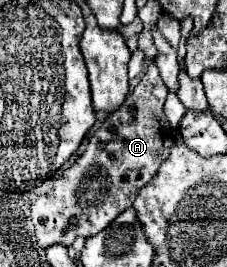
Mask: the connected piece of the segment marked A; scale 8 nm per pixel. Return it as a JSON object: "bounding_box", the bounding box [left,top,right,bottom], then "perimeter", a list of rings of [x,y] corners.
{"bounding_box":[30,62,174,248],"perimeter":[[[150,62],[148,70],[142,74],[142,80],[134,88],[134,92],[128,94],[120,110],[108,114],[104,124],[90,136],[84,154],[70,168],[60,170],[56,178],[48,184],[48,190],[42,196],[38,196],[34,204],[30,204],[30,220],[34,224],[36,238],[42,248],[54,244],[70,246],[78,236],[90,238],[102,232],[106,226],[110,226],[110,222],[114,222],[118,214],[122,214],[126,208],[132,206],[138,190],[156,176],[160,164],[168,158],[170,142],[174,142],[174,130],[164,116],[166,96],[168,90],[158,74],[158,66]]]}

